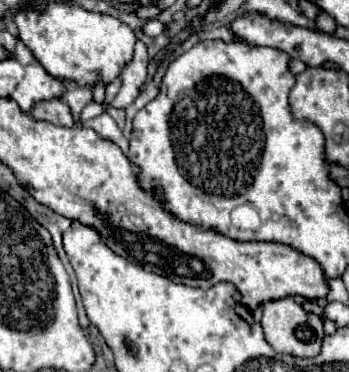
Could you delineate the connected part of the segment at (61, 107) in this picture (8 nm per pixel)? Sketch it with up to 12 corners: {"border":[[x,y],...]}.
{"border":[[42,100],[32,106],[36,120],[74,126],[70,108],[62,100]]}

